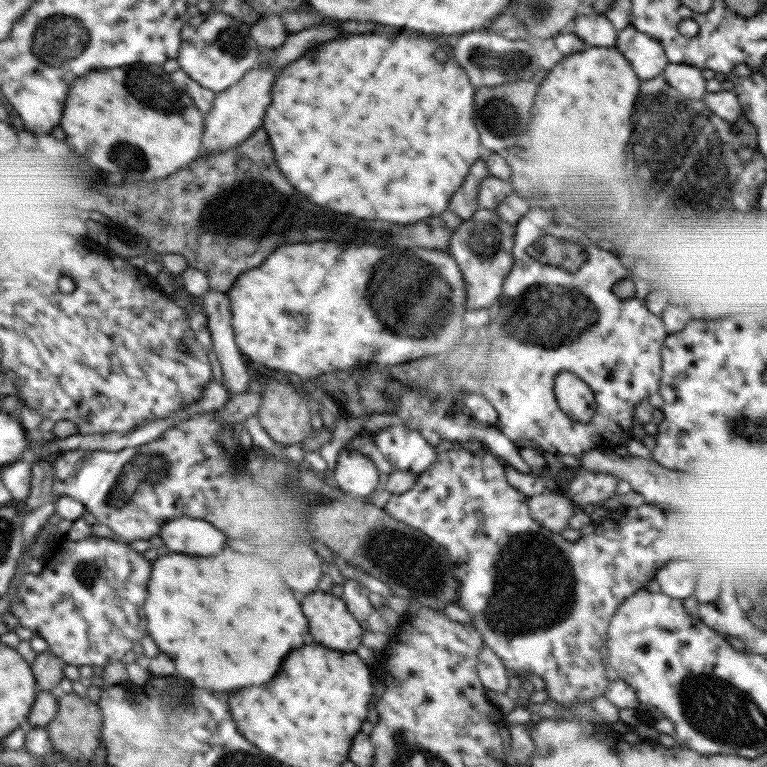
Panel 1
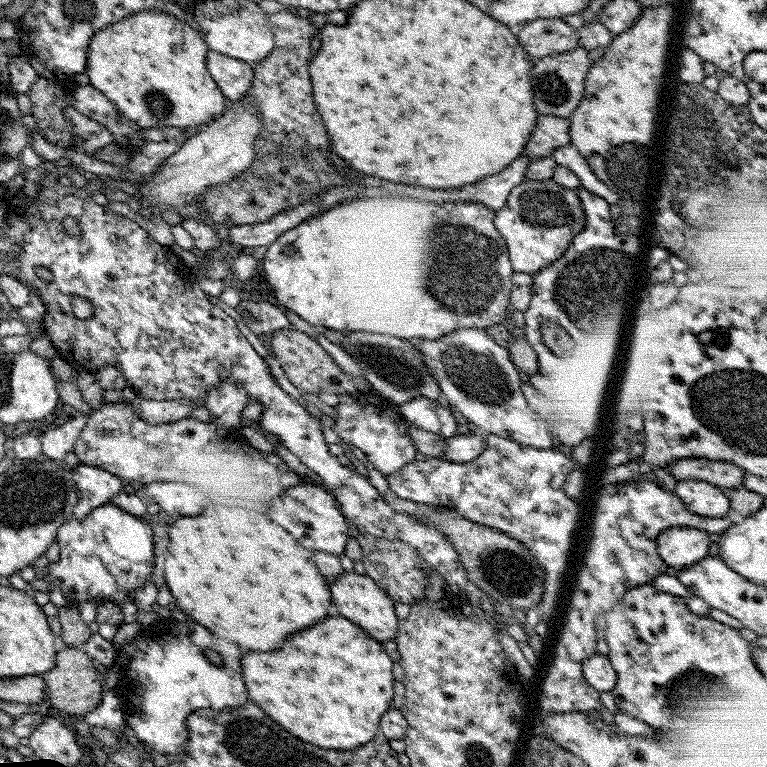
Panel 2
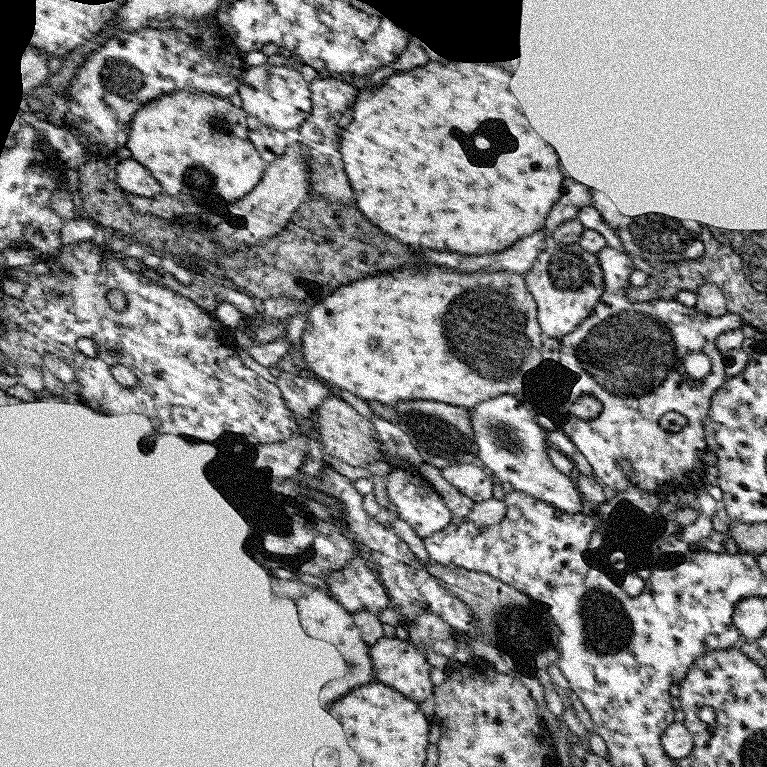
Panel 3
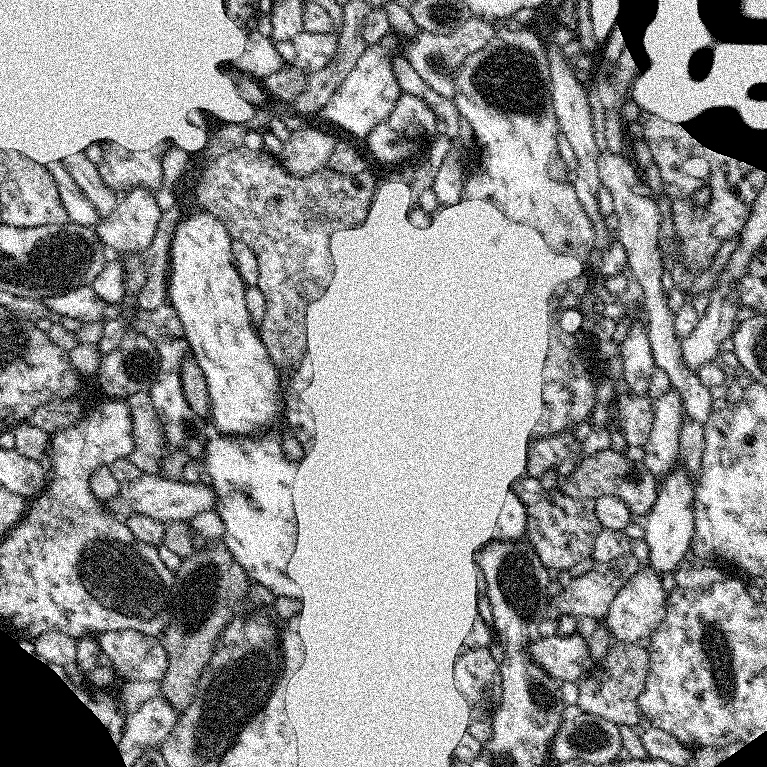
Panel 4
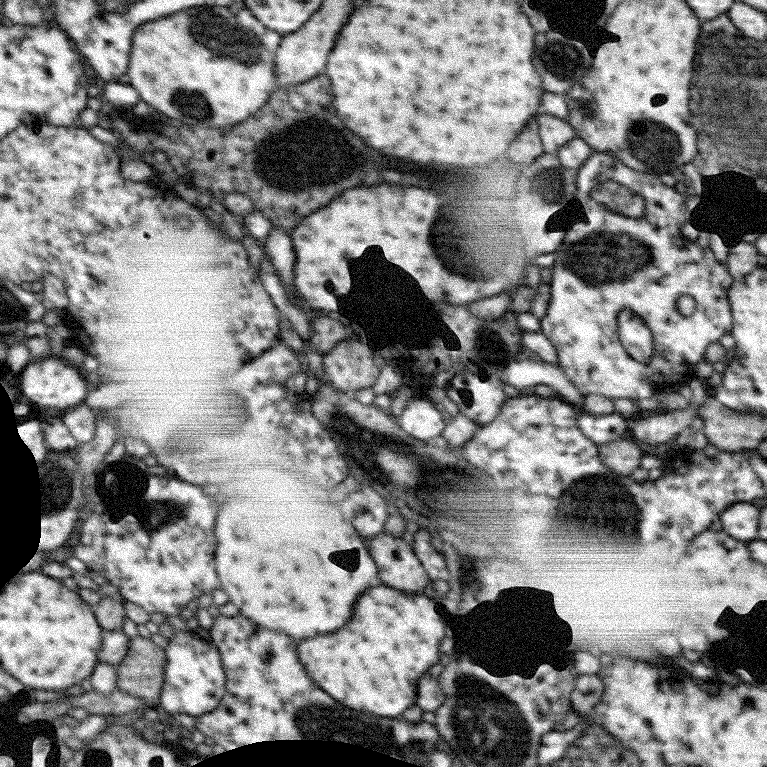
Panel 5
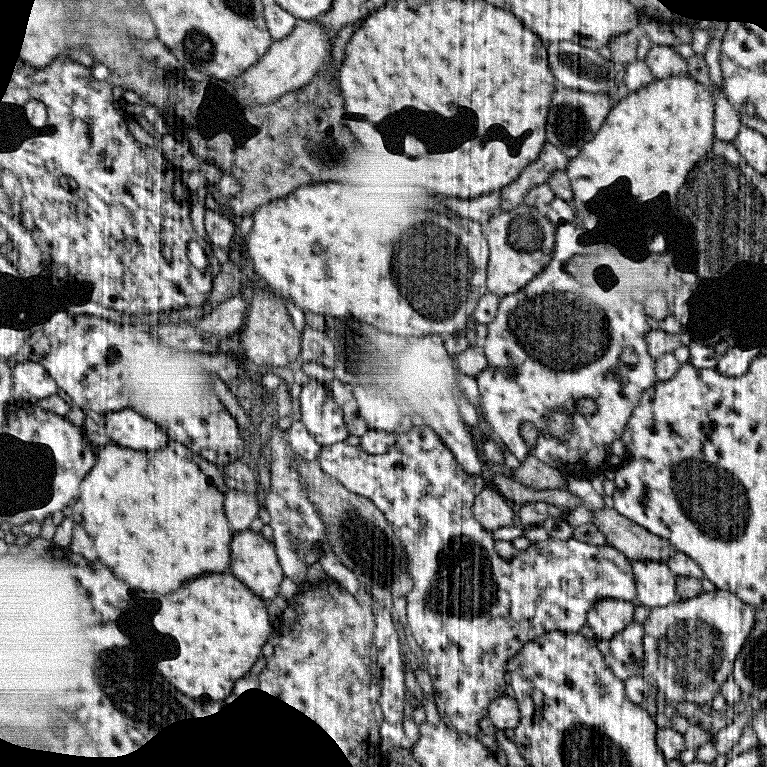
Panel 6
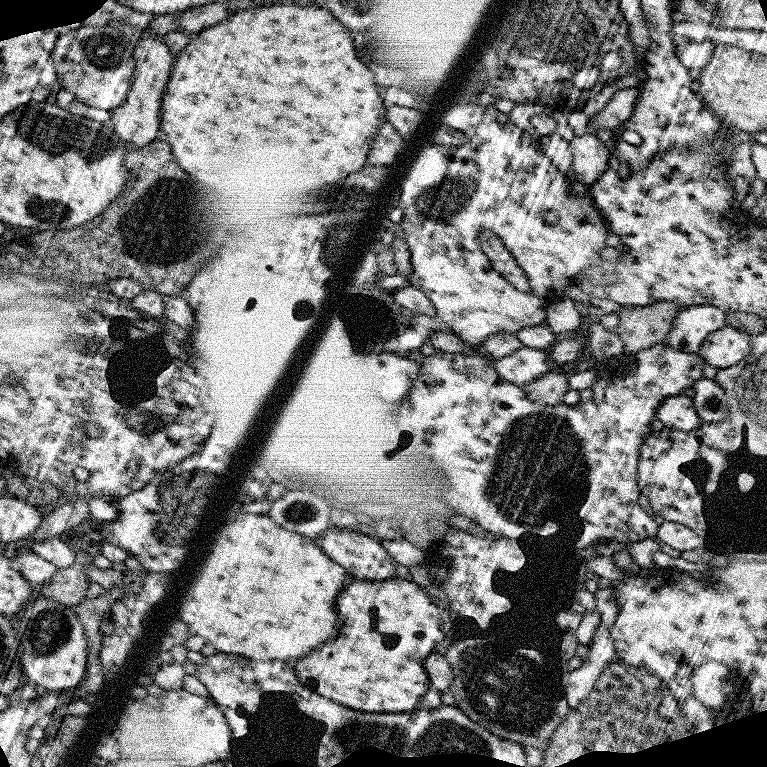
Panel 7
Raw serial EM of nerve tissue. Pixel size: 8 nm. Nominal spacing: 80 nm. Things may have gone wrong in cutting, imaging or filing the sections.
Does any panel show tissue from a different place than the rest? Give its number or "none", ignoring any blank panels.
4

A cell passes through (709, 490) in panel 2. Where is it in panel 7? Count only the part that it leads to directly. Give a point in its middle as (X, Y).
(726, 346)

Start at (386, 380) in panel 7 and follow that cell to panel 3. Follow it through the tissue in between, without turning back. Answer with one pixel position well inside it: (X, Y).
(469, 480)

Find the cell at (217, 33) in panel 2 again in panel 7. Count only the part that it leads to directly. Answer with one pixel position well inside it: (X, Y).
(97, 63)

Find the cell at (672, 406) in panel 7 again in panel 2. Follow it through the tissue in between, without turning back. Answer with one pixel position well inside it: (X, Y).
(679, 547)

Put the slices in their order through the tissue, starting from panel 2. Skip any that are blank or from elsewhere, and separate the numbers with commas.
2, 3, 6, 1, 5, 7

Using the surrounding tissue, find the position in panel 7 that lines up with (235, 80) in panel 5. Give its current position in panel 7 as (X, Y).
(80, 169)

